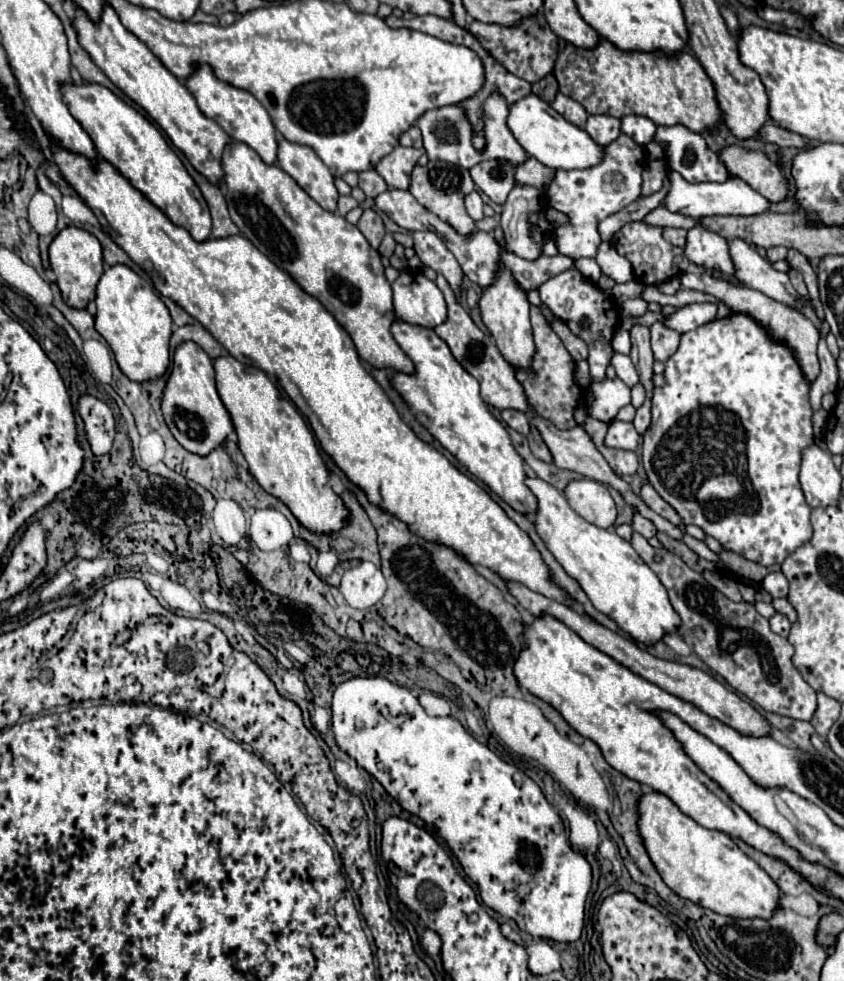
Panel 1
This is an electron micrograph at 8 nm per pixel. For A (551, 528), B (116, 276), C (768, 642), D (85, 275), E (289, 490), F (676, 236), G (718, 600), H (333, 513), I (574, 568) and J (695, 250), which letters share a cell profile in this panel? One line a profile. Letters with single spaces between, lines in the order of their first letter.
A I
B
C G
D
E H
F
J

